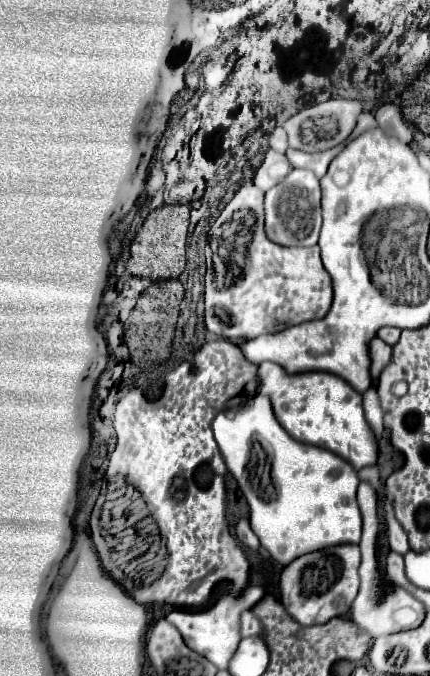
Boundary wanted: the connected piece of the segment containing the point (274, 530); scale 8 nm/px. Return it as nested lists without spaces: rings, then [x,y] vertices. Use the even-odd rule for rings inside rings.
[[[253,397],[243,405],[227,407],[219,411],[211,423],[215,441],[225,459],[229,473],[239,483],[241,493],[245,495],[251,509],[251,529],[259,537],[261,545],[271,553],[271,557],[285,565],[305,551],[317,551],[317,547],[331,547],[337,543],[357,543],[361,537],[361,515],[357,507],[357,471],[339,455],[319,449],[315,445],[299,443],[285,433],[277,423],[271,409],[267,409],[265,397]]]

